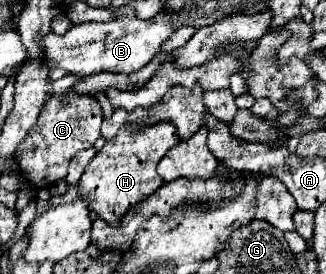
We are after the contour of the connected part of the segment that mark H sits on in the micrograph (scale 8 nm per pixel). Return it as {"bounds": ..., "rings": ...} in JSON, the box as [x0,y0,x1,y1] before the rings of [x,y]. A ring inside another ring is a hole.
{"bounds":[79,122,179,228],"rings":[[[159,122],[157,126],[147,126],[145,130],[125,130],[121,128],[115,138],[111,138],[87,164],[83,176],[79,178],[79,198],[83,198],[99,218],[103,218],[111,228],[121,226],[121,218],[149,194],[163,186],[161,176],[155,172],[159,160],[179,144],[175,126],[169,122]]]}

